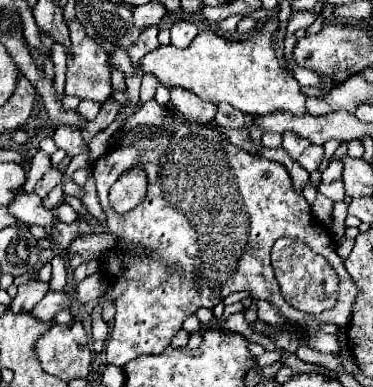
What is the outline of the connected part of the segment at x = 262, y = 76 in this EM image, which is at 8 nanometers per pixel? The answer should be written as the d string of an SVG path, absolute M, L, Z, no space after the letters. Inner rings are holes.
M273 16L257 34L245 42L229 42L213 32L199 32L189 48L159 46L139 60L145 74L153 74L165 88L185 88L195 92L205 102L229 102L243 114L271 114L279 108L289 112L305 112L305 96L299 92L299 84L283 70L271 48L271 32L277 30L277 16Z

